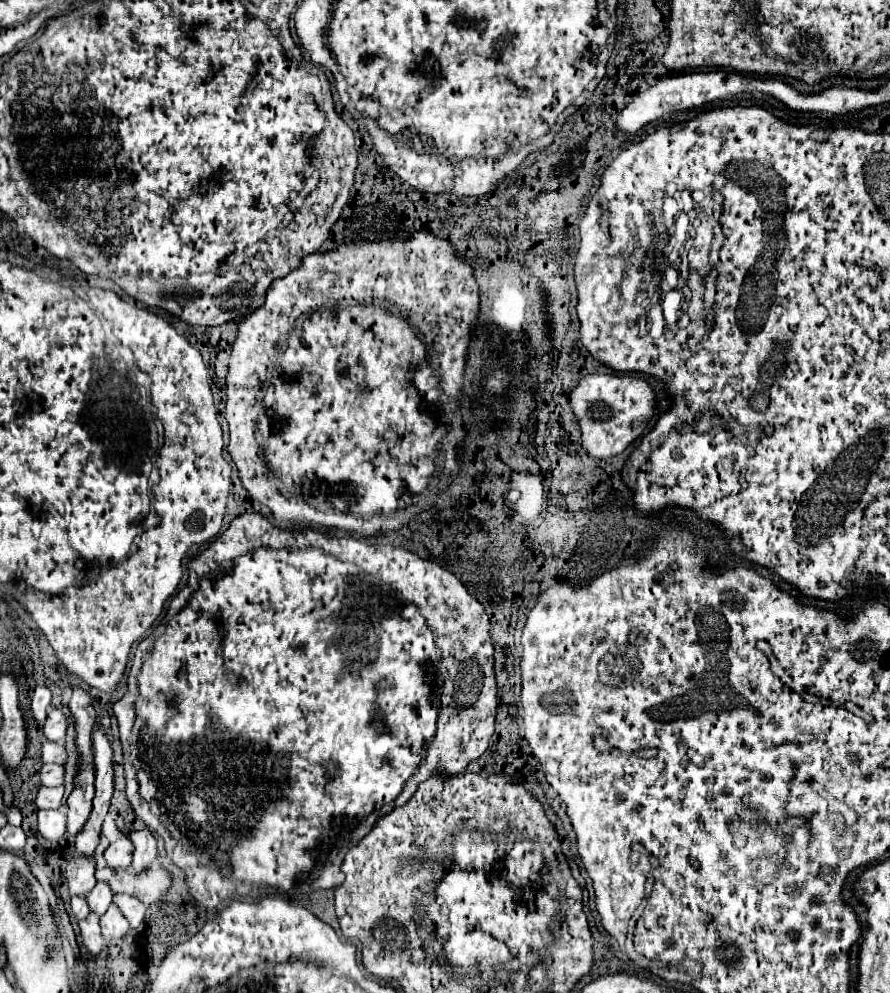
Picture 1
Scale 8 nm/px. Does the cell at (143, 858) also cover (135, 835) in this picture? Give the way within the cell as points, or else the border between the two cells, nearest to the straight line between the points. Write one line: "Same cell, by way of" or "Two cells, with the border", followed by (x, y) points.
Same cell, by way of (141, 847)

